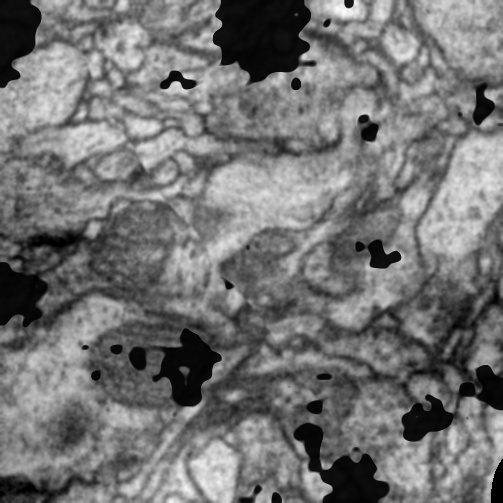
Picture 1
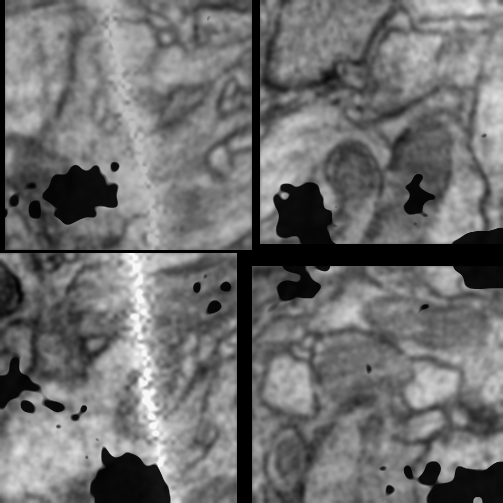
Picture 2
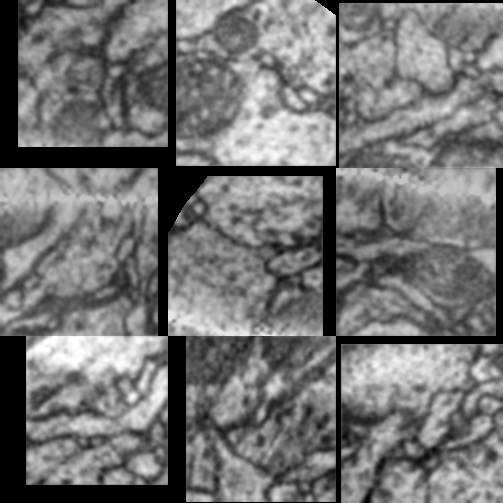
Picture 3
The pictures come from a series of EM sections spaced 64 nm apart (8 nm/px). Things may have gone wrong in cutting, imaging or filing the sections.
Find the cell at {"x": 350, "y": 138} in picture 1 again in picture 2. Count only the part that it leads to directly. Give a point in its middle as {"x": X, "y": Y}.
{"x": 280, "y": 163}

